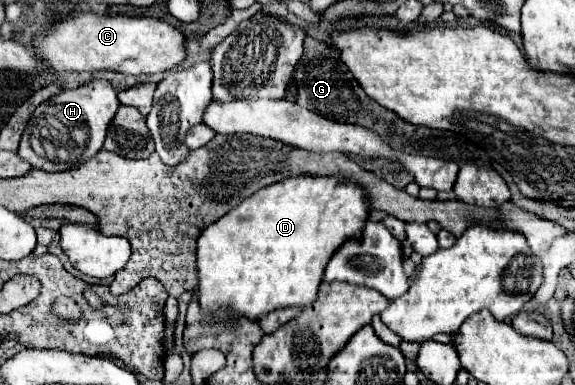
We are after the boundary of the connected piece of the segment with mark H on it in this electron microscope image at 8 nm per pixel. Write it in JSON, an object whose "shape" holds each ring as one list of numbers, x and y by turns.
{"shape":[[93,78,73,90,61,90,43,104,39,104,29,118,19,144,19,156,31,162,33,168,45,172,63,172,93,158,105,142,107,128,119,108,117,92,111,82]]}

